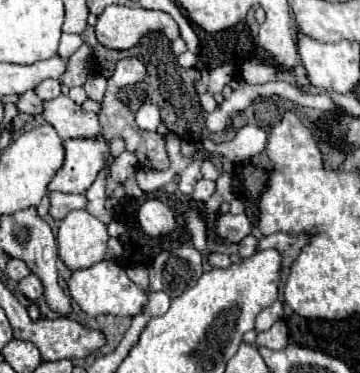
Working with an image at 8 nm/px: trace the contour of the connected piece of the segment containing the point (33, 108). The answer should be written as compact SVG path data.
M29 90L29 92L25 92L25 94L19 98L17 108L19 108L21 112L27 112L27 114L37 116L37 114L41 114L43 102L41 102L41 98L39 98L35 92L31 92L31 90Z

